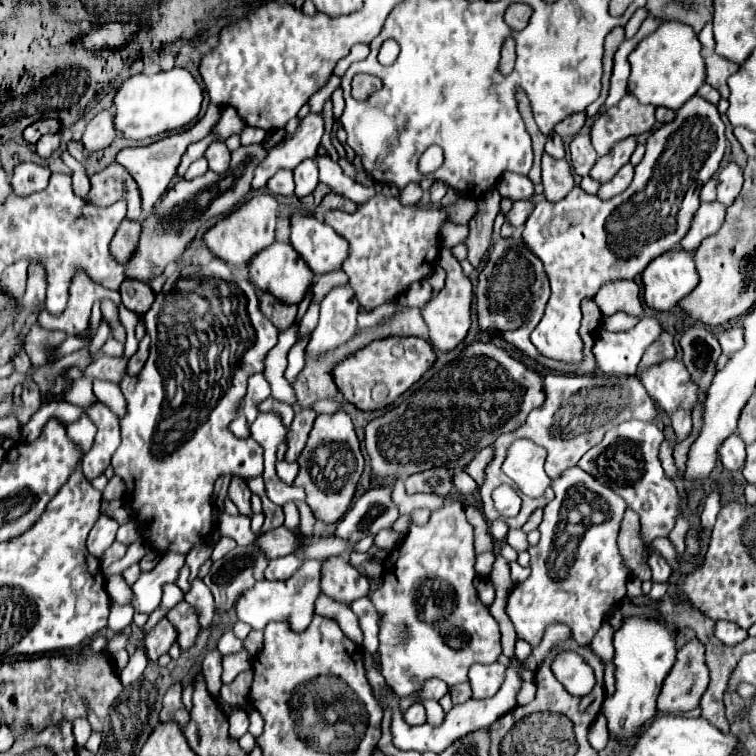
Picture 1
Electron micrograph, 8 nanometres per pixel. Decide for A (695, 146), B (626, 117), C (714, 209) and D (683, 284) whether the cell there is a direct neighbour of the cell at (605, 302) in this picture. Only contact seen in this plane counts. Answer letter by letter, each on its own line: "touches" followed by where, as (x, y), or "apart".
A: touches (611, 281)
B: apart
C: apart
D: touches (642, 301)

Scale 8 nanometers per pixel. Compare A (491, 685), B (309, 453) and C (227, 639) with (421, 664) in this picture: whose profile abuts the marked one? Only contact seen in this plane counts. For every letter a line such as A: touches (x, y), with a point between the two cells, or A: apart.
A: touches (480, 664)
B: apart
C: apart

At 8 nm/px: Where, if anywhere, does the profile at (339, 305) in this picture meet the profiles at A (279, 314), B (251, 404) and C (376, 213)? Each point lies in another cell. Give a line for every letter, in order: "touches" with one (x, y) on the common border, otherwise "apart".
A: apart
B: apart
C: touches (354, 294)

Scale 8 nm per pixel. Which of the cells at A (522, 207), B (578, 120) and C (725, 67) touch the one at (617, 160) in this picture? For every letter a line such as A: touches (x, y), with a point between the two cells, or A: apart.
A: apart
B: apart
C: apart

